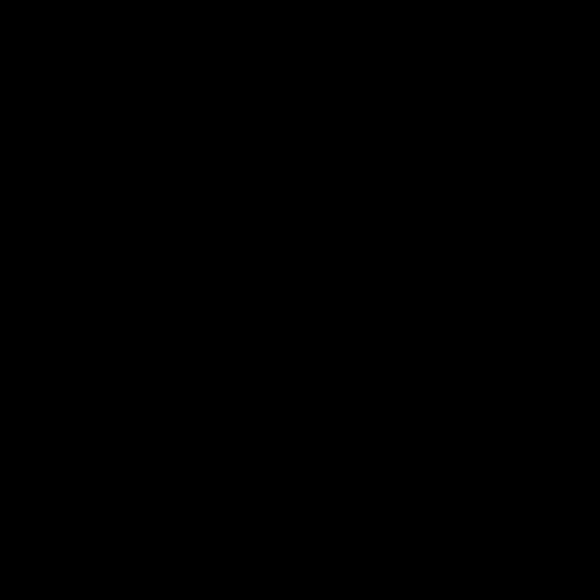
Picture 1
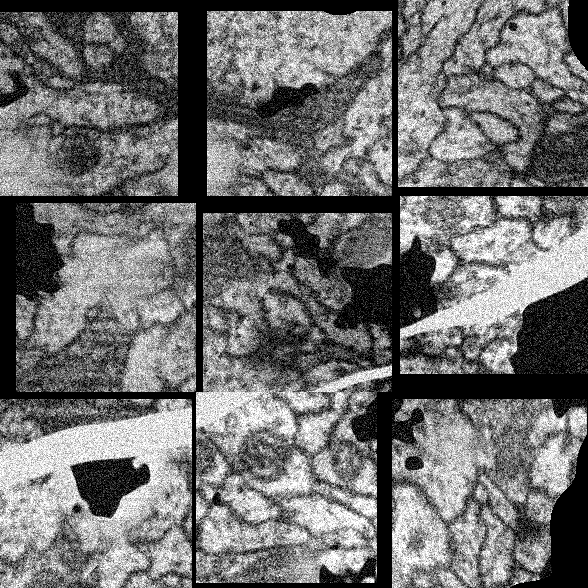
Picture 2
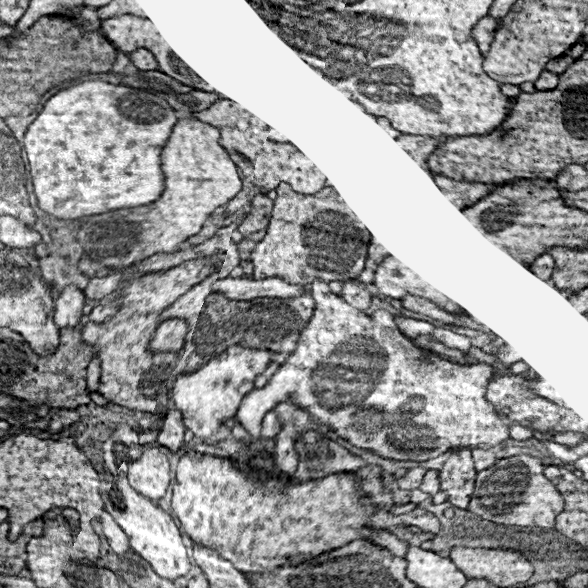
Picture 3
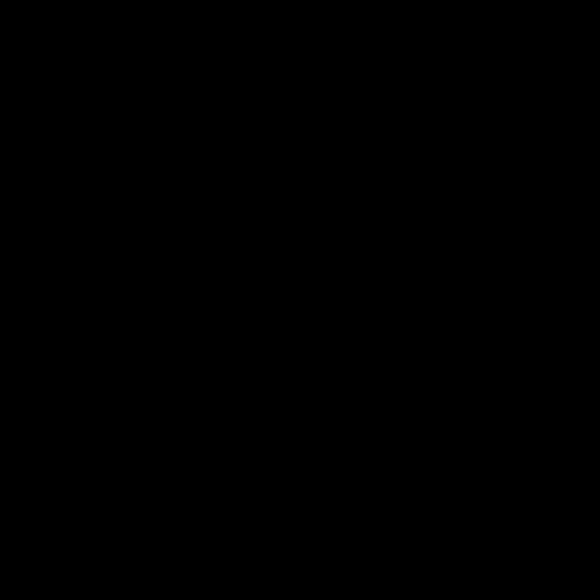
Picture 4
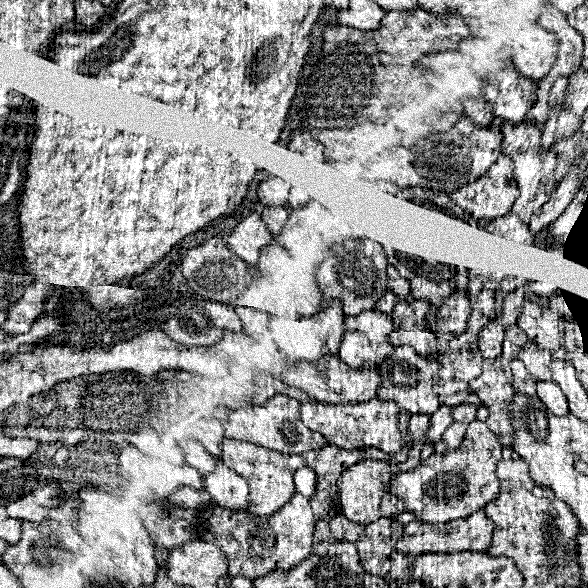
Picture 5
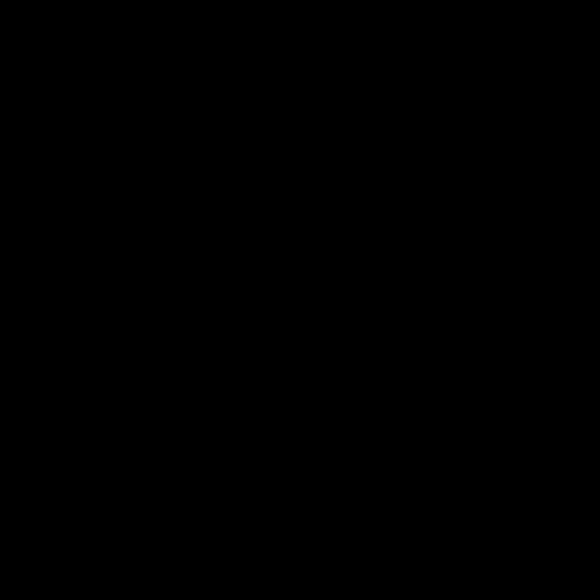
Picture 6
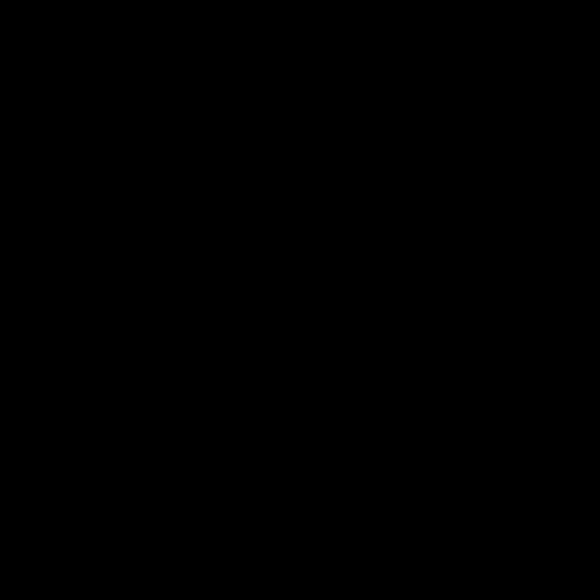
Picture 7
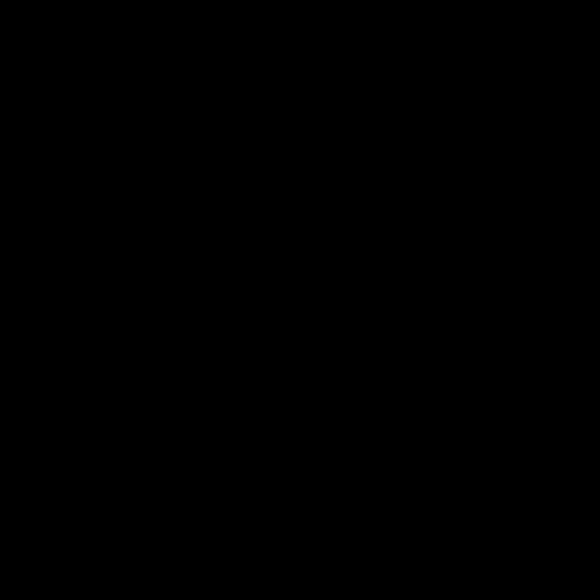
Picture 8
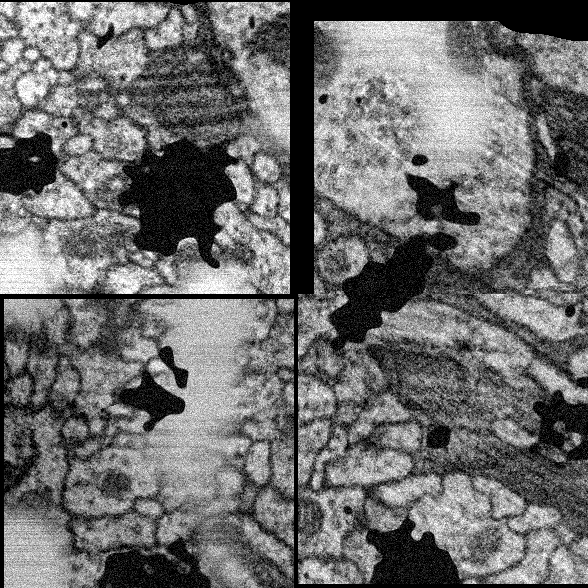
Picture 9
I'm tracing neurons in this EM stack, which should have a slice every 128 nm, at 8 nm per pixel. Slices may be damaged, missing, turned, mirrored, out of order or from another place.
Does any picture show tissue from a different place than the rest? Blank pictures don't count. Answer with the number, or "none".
3

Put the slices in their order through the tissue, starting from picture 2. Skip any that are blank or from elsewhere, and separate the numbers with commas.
2, 9, 5

